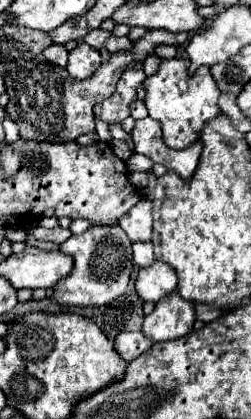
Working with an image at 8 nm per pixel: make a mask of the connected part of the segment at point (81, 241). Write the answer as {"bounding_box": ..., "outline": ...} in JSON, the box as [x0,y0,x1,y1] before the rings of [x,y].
{"bounding_box":[53,226,133,306],"outline":[[[93,226],[83,234],[71,236],[59,246],[59,250],[71,254],[75,260],[73,272],[55,286],[53,298],[61,306],[103,306],[127,290],[133,270],[131,240],[119,226]]]}

